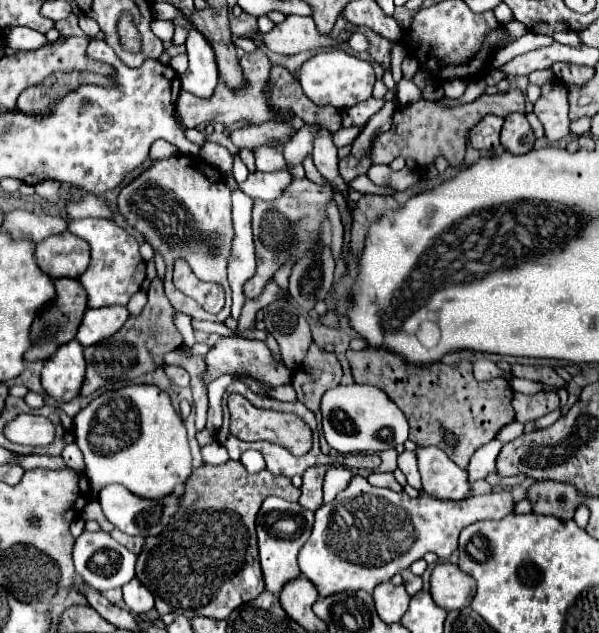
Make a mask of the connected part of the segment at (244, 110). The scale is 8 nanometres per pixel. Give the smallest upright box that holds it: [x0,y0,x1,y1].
[176,49,282,127]

